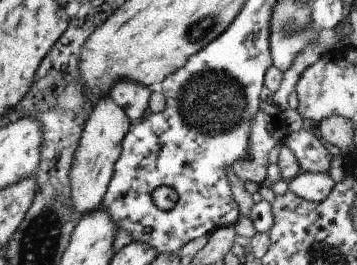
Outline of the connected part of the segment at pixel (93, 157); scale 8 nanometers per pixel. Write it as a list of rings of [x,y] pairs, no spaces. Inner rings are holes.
[[[108,95],[102,96],[91,105],[91,112],[83,124],[69,172],[71,207],[78,216],[101,206],[108,181],[112,178],[114,163],[120,154],[121,140],[132,124],[122,108],[118,108]]]

